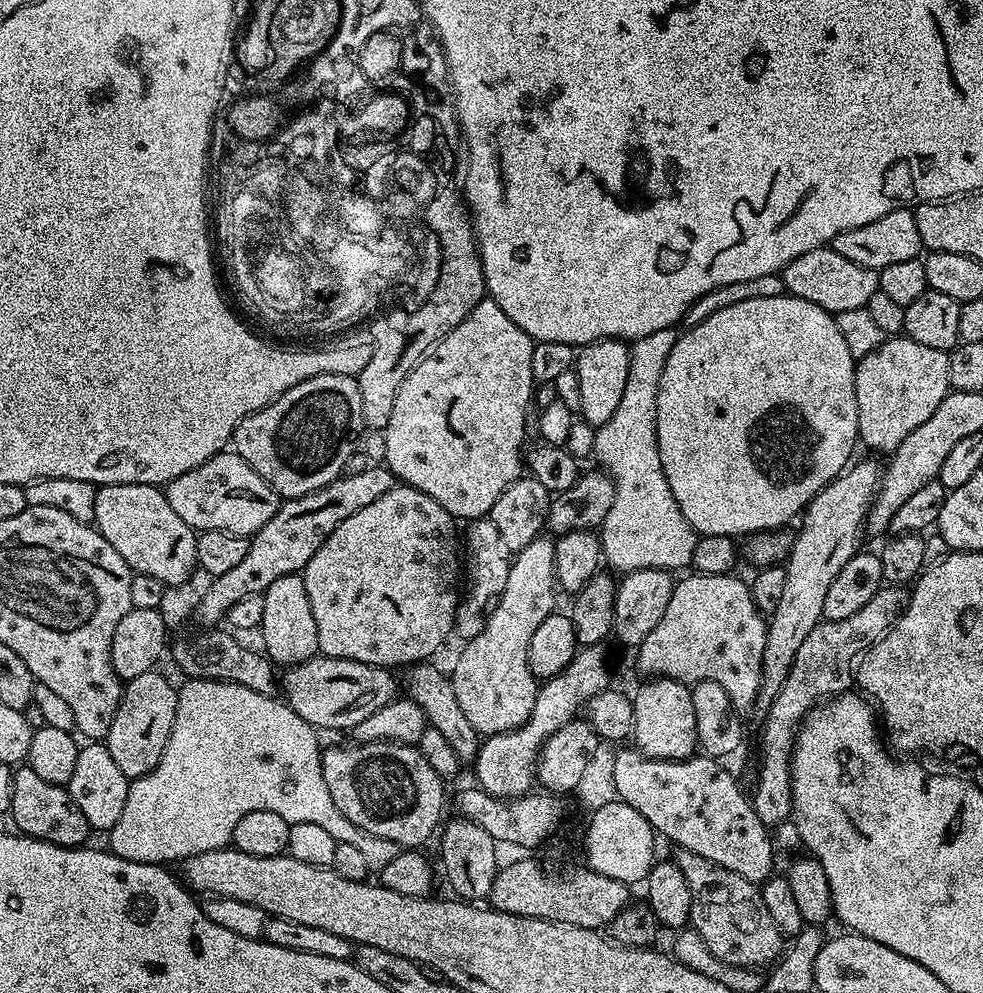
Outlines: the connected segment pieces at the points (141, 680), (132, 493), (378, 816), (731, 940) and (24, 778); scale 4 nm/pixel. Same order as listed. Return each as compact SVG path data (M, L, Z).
M160 670L138 674L138 678L123 685L118 710L106 737L110 754L122 774L130 778L145 776L158 766L158 758L162 758L162 750L166 750L166 742L174 726L177 691L177 685L172 685Z
M105 484L96 489L92 515L97 532L122 554L133 573L148 575L165 586L185 583L198 568L197 533L166 502L163 491L155 484Z
M381 742L378 744L349 743L349 748L323 749L322 778L326 778L326 790L330 790L330 798L334 798L334 806L354 822L354 826L362 826L370 834L378 838L390 838L390 842L400 845L404 850L416 850L428 839L437 835L441 827L440 815L444 812L445 781L430 767L430 762L420 752L419 747L411 744L394 744Z
M676 848L674 854L674 863L686 877L686 886L690 886L691 927L695 928L702 942L710 946L710 954L739 968L760 970L763 964L775 965L781 959L786 940L778 926L774 926L774 918L770 918L766 911L760 888L742 878L742 874L726 870L718 866L718 862L702 858L702 854L694 854L694 850Z
M20 766L12 773L12 797L10 817L17 833L33 836L35 840L45 840L60 848L83 848L89 843L90 829L82 810L74 803L74 798L62 784L51 784L38 778L34 770Z

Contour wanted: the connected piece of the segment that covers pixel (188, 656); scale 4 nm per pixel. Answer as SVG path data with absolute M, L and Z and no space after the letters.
M208 628L200 631L202 633L176 635L170 644L170 656L177 666L184 672L184 676L191 679L208 679L232 681L235 684L247 686L258 694L267 697L277 697L280 692L278 676L275 676L275 667L271 660L263 653L249 652L240 647L233 633L224 632L222 628Z

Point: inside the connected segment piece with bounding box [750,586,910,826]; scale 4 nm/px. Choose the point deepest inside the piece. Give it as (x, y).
(824, 665)

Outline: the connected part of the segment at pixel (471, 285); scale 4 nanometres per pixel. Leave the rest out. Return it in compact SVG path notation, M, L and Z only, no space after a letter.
M432 204L427 209L427 218L436 228L438 239L444 241L444 269L440 277L439 288L436 288L435 296L432 296L426 305L418 305L411 310L392 310L385 320L380 320L374 327L374 354L370 354L370 362L366 362L366 368L356 377L358 390L362 394L362 418L365 429L382 430L390 422L390 414L394 414L394 398L398 398L398 386L410 374L413 366L424 357L425 352L437 344L458 322L478 306L480 300L485 299L484 271L480 261L480 249L476 246L476 232L472 229L472 217L467 204Z

